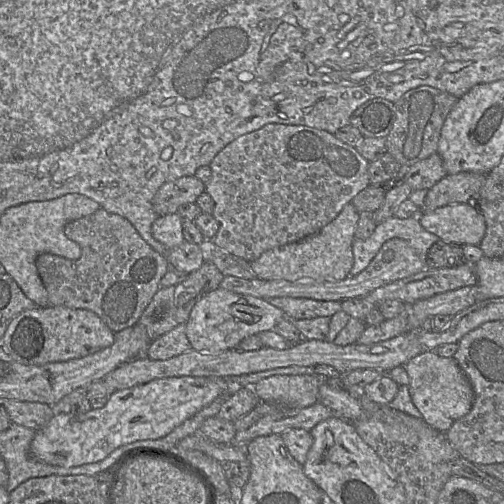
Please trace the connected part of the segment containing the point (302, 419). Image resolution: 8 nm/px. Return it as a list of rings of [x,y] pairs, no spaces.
[[[320,402],[300,409],[281,409],[279,412],[264,415],[248,429],[237,431],[229,445],[246,446],[257,437],[281,435],[289,429],[311,431],[318,423],[335,415],[333,410]]]

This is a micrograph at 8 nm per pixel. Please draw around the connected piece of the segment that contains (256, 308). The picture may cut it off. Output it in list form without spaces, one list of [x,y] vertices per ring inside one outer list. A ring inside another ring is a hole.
[[[218,287],[205,293],[195,303],[185,322],[185,333],[193,350],[200,353],[223,352],[235,349],[248,336],[272,330],[284,316],[281,309],[265,299],[234,293]]]

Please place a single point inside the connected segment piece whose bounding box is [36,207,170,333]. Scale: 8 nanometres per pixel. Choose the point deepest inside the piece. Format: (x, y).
(116, 276)

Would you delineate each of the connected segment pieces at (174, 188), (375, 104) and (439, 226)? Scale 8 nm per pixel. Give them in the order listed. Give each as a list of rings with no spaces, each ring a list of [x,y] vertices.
[[[183,176],[172,181],[166,182],[159,187],[152,198],[153,210],[158,216],[176,213],[178,208],[186,203],[195,203],[197,197],[205,191],[205,184],[197,177]]]
[[[374,98],[356,109],[349,123],[356,127],[365,138],[386,137],[394,120],[394,103],[383,98]]]
[[[473,202],[449,204],[431,212],[420,211],[418,219],[425,230],[446,243],[479,245],[486,232],[485,219]]]

